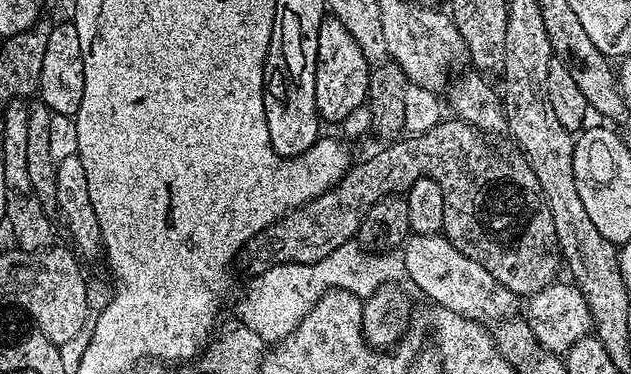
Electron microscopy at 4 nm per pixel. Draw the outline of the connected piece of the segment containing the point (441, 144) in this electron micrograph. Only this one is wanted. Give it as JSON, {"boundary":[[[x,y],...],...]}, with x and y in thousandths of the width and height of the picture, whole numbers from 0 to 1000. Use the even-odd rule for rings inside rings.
{"boundary":[[[704,313],[693,334],[686,334],[686,345],[678,350],[666,350],[662,356],[647,358],[643,366],[628,372],[615,380],[602,398],[596,414],[588,414],[583,425],[575,425],[564,433],[544,465],[540,484],[532,500],[523,500],[515,516],[509,516],[496,537],[490,537],[475,553],[466,553],[455,572],[447,575],[437,596],[425,602],[412,628],[404,628],[388,663],[391,693],[398,701],[399,727],[409,730],[426,719],[436,703],[501,703],[515,687],[521,687],[521,676],[528,676],[528,666],[540,666],[540,655],[558,647],[567,631],[572,602],[578,591],[578,570],[585,570],[590,548],[607,532],[613,521],[628,516],[643,516],[655,492],[664,479],[685,479],[693,484],[693,495],[699,495],[699,516],[705,516],[705,591],[702,594],[700,626],[708,631],[708,639],[723,660],[731,676],[737,676],[737,687],[743,687],[750,698],[756,698],[756,709],[765,711],[767,719],[775,719],[775,730],[781,730],[781,741],[788,741],[788,751],[794,762],[800,762],[819,794],[838,794],[845,783],[851,783],[857,773],[868,767],[872,757],[881,754],[883,738],[880,735],[889,725],[889,682],[883,668],[883,647],[880,639],[880,602],[876,580],[870,564],[870,548],[861,519],[857,484],[851,479],[851,463],[845,463],[845,452],[835,439],[834,425],[827,412],[815,409],[816,414],[796,414],[791,404],[783,404],[772,382],[764,350],[758,350],[750,334],[743,334],[726,313]]]}

